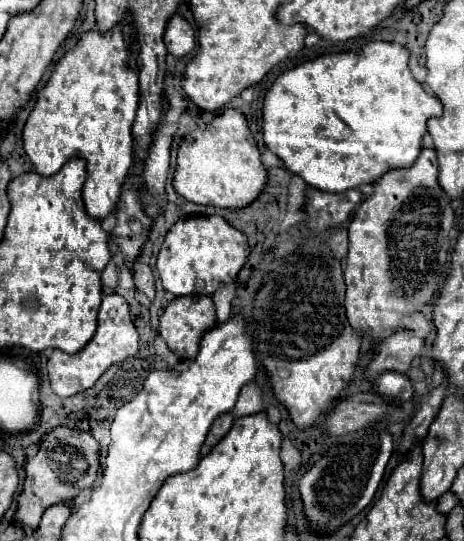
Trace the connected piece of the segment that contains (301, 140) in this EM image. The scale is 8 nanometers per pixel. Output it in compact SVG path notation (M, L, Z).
M369 42L369 44L365 44L363 48L359 48L355 52L325 54L325 56L319 56L311 62L299 64L293 70L283 72L273 82L273 86L269 88L269 92L265 94L265 100L263 100L263 140L265 140L265 146L283 162L283 166L291 174L301 176L307 182L307 186L311 186L315 190L321 190L321 192L331 192L331 194L347 192L347 190L357 188L361 184L373 184L377 178L381 178L385 172L389 172L393 168L409 168L417 160L417 156L421 154L421 138L427 132L427 120L433 118L433 116L441 116L443 108L441 108L441 102L435 96L429 96L423 90L423 86L413 78L409 66L407 66L407 60L409 60L409 52L401 44L395 44L395 42Z

